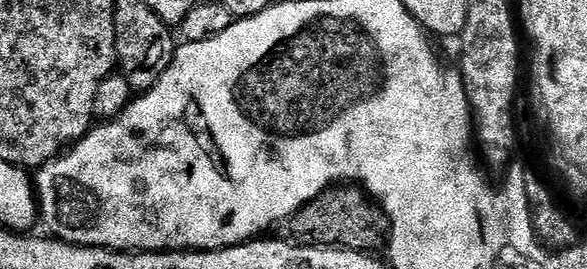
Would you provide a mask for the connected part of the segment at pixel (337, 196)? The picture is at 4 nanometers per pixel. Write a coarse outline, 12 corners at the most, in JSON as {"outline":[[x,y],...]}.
{"outline":[[334,186],[287,228],[299,244],[376,253],[389,219],[355,186]]}

